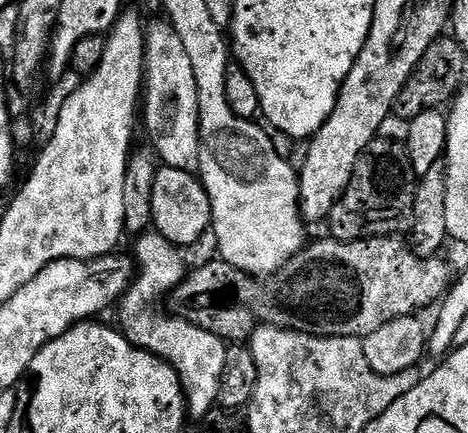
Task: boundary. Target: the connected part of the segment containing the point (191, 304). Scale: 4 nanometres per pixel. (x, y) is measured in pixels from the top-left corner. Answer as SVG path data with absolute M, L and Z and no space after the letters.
M373 236L369 240L324 239L325 240L317 240L314 244L313 241L306 243L305 247L301 249L301 252L292 256L280 270L264 278L260 276L251 276L249 273L239 270L235 266L231 266L228 262L220 258L209 260L206 264L199 265L194 272L192 269L180 284L176 284L176 286L172 288L168 293L168 311L172 313L172 315L178 316L179 319L191 322L195 326L199 326L203 330L215 334L226 342L248 341L256 328L262 326L283 328L291 332L302 332L303 334L311 334L312 336L356 336L358 338L364 338L371 334L375 334L375 330L379 330L379 326L387 326L387 322L391 322L395 318L411 316L420 311L421 308L425 308L429 305L436 305L450 285L451 275L449 276L449 268L441 261L441 258L417 256L406 241L405 244L401 241L404 239L391 236Z

